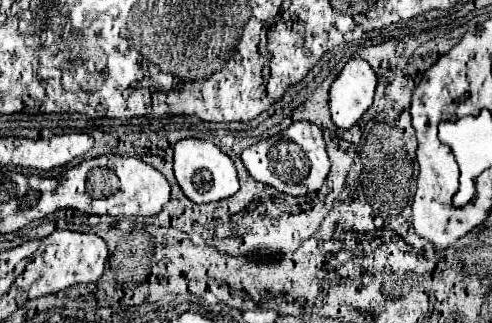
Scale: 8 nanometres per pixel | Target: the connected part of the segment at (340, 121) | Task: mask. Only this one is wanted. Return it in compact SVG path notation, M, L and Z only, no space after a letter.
M352 59L346 63L330 89L330 115L336 127L350 129L374 101L378 77L368 61Z

